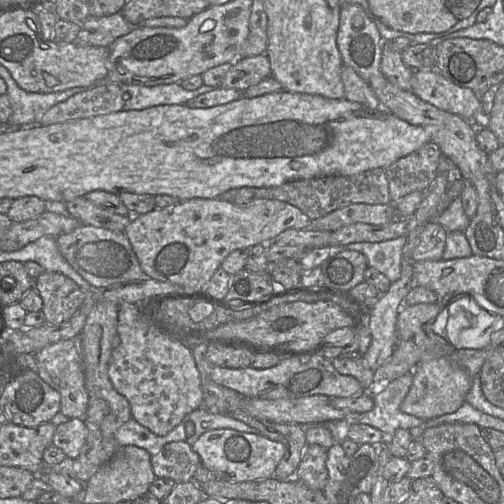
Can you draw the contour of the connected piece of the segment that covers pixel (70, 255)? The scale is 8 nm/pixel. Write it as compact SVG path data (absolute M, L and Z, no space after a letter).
M81 225L69 233L57 236L56 242L72 268L95 288L106 289L147 278L128 238L122 232Z

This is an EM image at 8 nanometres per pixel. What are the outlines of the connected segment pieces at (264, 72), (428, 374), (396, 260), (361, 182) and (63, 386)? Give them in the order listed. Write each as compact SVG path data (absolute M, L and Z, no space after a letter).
M264 53L257 56L238 57L222 80L221 87L244 92L252 85L271 75L271 65Z
M450 358L423 360L412 372L412 383L400 410L425 421L453 413L466 402L471 386L472 376Z
M408 235L376 243L350 243L345 250L362 253L367 259L368 267L377 269L393 283L401 275L402 249L407 237Z
M383 168L364 171L353 176L327 176L289 181L280 186L272 187L269 199L277 199L293 205L311 220L316 220L351 204L379 205L391 203L389 182Z
M79 337L48 345L34 356L26 357L30 357L28 368L33 368L44 382L60 393L60 412L68 418L84 417L88 409L89 393L79 348Z

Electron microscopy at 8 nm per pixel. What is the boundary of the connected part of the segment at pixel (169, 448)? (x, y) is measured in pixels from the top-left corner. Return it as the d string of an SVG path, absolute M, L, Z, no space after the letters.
M184 441L168 443L157 454L151 456L151 466L156 478L171 479L176 483L192 480L200 457Z

